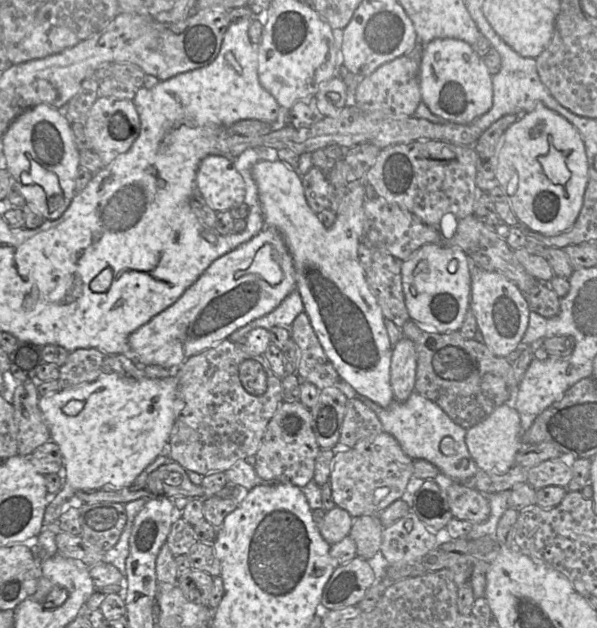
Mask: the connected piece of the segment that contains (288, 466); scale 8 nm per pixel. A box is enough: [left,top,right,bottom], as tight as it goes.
[251,402,320,486]

